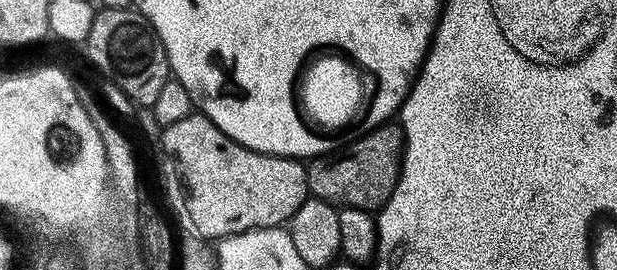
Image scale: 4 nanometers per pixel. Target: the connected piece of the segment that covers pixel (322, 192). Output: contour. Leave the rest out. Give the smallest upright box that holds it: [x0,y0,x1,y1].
[306,122,406,214]

